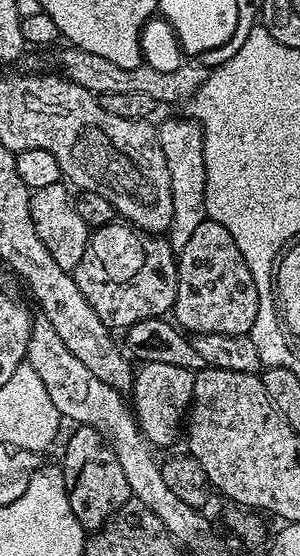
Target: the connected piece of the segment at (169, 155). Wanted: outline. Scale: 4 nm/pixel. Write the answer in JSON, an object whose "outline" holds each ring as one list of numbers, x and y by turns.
{"outline":[[168,119,162,125,159,124,157,130,167,168,170,169,172,200,174,201,174,213,166,237,173,250,178,253,186,247,191,234,206,218,204,213,204,139,201,137,199,124,190,119,185,120]]}

